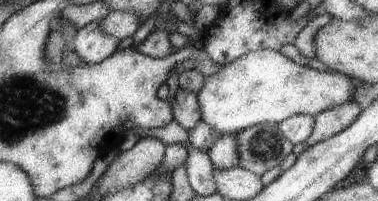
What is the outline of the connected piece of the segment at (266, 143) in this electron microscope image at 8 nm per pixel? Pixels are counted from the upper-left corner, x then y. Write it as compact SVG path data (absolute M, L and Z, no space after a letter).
M258 123L242 129L234 136L239 167L249 170L258 176L282 163L283 158L292 152L292 143L281 135L279 128L274 123Z

